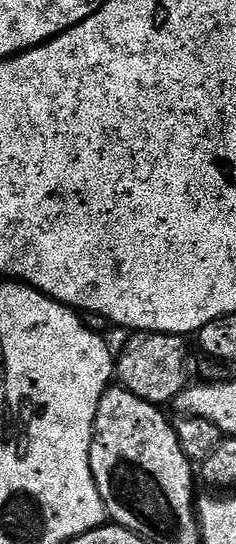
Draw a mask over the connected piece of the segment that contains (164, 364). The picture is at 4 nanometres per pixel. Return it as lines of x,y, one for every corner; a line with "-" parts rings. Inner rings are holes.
139,332
131,335
131,340
127,342
126,349
116,360
116,376
120,381
121,387
127,388
132,394
136,394
149,404
166,406
166,403
177,401
188,386
186,380
186,343
187,341
180,336
169,336
166,332

